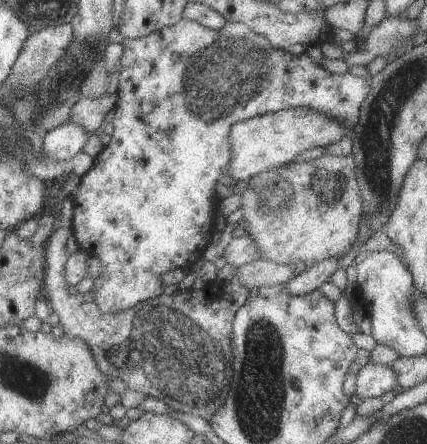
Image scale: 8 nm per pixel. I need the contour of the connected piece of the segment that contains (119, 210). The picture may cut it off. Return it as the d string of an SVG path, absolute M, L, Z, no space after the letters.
M182 18L172 26L151 32L148 36L139 39L125 39L122 43L124 52L120 60L122 69L119 74L119 100L115 106L116 114L113 121L114 132L109 144L96 156L94 168L82 176L79 191L72 199L75 204L72 230L77 238L77 244L80 248L89 250L92 255L98 256L103 264L100 277L94 280L91 292L97 307L103 313L122 312L139 302L159 297L164 289L160 279L161 274L175 268L189 269L204 255L210 253L212 236L218 232L216 219L220 217L218 208L221 199L217 193L217 182L228 174L232 160L229 134L234 123L285 108L308 107L323 112L325 116L330 115L333 119L340 119L341 123L353 130L353 126L358 122L361 104L370 90L368 78L355 77L350 72L343 75L330 73L320 63L316 63L306 51L295 55L287 50L274 48L264 35L255 33L247 24L241 22L228 22L220 30L216 30Z

